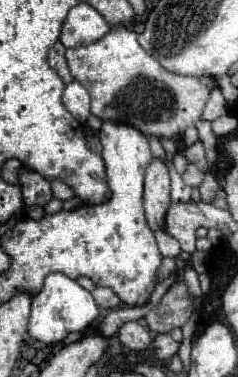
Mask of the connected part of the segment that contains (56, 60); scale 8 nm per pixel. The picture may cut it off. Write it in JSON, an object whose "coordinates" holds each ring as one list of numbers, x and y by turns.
{"coordinates":[[57,42,51,50,49,50,49,66,59,74,59,78,65,82,65,84,69,84,71,80,73,80,73,76,71,76,71,72,69,72,69,68,67,68,67,62,65,62,65,46,61,44,61,42]]}

